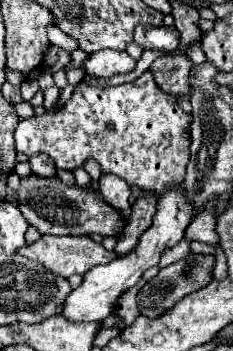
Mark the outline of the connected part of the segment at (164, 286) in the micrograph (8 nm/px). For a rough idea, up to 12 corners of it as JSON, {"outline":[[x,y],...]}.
{"outline":[[194,254],[160,268],[140,288],[144,316],[160,316],[186,294],[212,280],[214,256]]}

